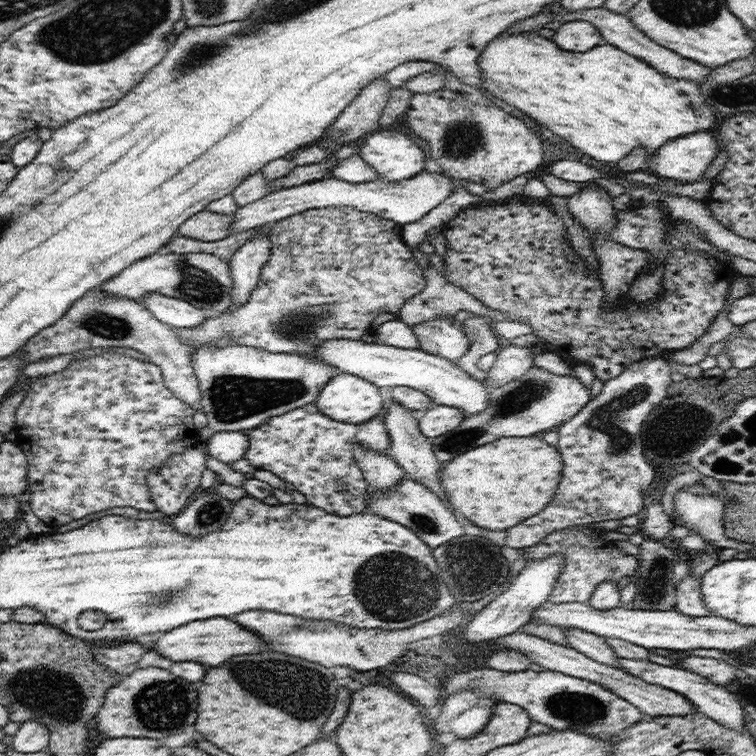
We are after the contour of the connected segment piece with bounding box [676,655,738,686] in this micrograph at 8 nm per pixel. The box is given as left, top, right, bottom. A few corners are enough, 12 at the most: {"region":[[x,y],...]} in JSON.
{"region":[[694,655],[676,665],[722,686],[738,670],[724,660]]}

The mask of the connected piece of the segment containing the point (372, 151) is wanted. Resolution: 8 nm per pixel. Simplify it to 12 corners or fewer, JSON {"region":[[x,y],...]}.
{"region":[[380,128],[359,152],[390,182],[424,169],[426,155],[406,135]]}

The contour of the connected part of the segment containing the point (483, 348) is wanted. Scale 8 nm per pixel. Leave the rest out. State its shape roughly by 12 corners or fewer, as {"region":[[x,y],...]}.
{"region":[[472,314],[461,325],[470,347],[456,365],[483,381],[480,357],[500,349],[490,320]]}

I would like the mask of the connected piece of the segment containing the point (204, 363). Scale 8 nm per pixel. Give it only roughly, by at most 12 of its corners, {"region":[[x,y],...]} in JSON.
{"region":[[235,344],[194,347],[215,432],[315,402],[333,366]]}

